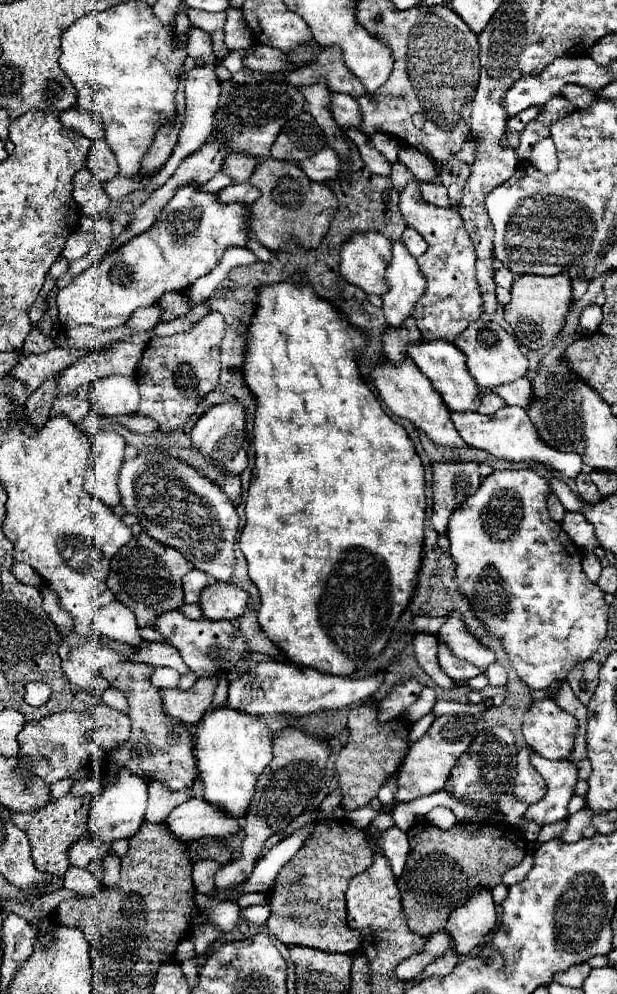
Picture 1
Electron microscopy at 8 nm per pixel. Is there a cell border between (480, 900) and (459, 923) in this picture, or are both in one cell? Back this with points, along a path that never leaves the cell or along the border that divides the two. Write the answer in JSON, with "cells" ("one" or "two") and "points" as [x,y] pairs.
{"cells":"one","points":[[472,914]]}

